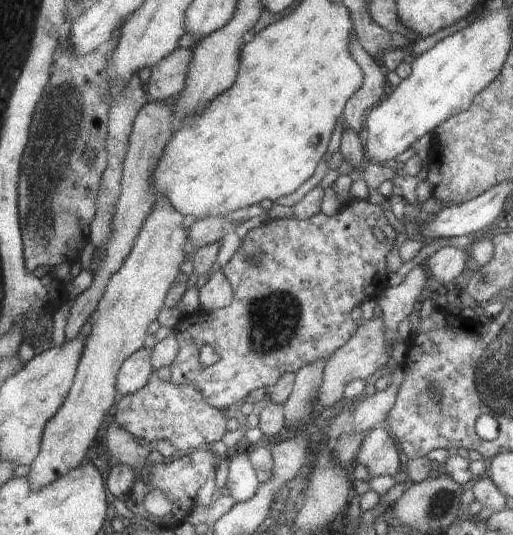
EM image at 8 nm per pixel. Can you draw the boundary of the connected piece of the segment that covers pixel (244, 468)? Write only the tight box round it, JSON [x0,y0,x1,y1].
[227,447,261,502]

